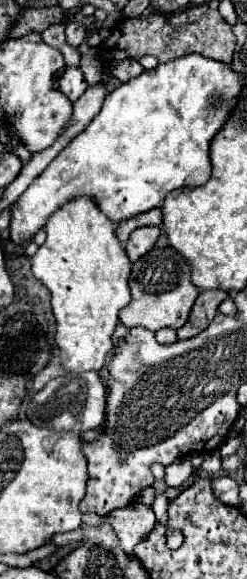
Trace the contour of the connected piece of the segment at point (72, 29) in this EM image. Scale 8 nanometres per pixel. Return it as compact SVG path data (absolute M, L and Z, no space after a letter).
M70 22L66 24L66 42L72 46L72 48L78 48L86 38L86 28L78 22Z

